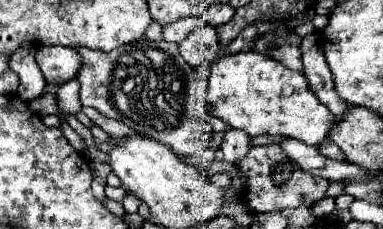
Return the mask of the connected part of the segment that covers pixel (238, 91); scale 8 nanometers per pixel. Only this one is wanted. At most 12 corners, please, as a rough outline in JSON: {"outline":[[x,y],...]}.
{"outline":[[250,51],[210,67],[232,129],[320,143],[336,121],[306,77]]}

